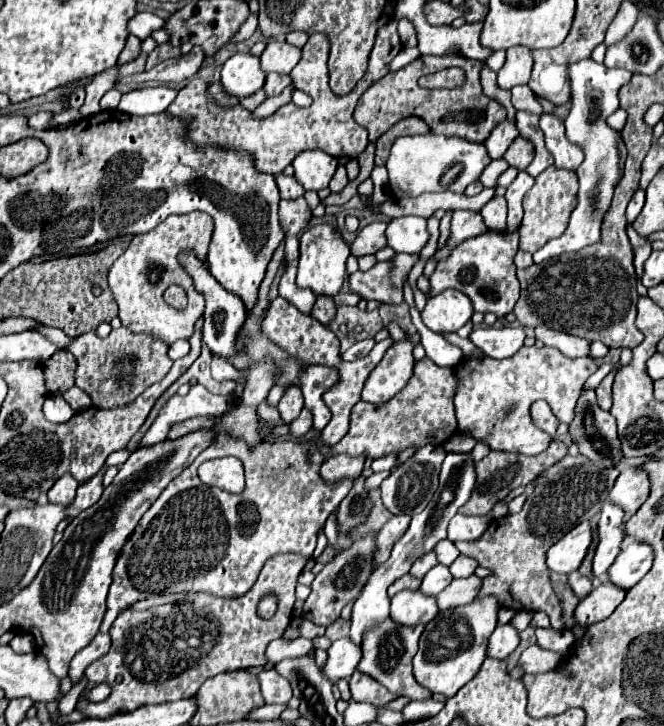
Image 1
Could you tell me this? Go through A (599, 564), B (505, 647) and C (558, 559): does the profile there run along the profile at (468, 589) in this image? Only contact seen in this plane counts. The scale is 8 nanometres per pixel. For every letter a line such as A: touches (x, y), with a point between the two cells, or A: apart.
A: apart
B: apart
C: apart

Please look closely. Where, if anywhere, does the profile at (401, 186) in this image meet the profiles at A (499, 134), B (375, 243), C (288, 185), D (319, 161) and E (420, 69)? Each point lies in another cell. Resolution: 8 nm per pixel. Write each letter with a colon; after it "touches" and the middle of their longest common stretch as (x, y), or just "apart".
A: touches (487, 151)
B: apart
C: apart
D: apart
E: touches (456, 136)

